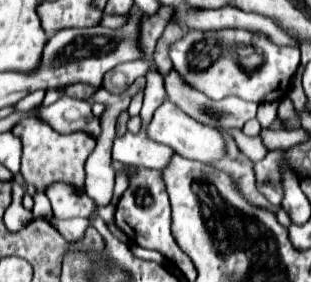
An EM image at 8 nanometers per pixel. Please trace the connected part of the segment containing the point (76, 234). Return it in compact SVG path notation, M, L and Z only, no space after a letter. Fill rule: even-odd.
M71 218L71 220L55 220L55 224L53 224L61 234L63 234L63 238L67 238L69 242L73 242L73 240L77 240L77 238L81 238L83 236L83 232L85 232L85 228L89 226L89 220L87 218Z

